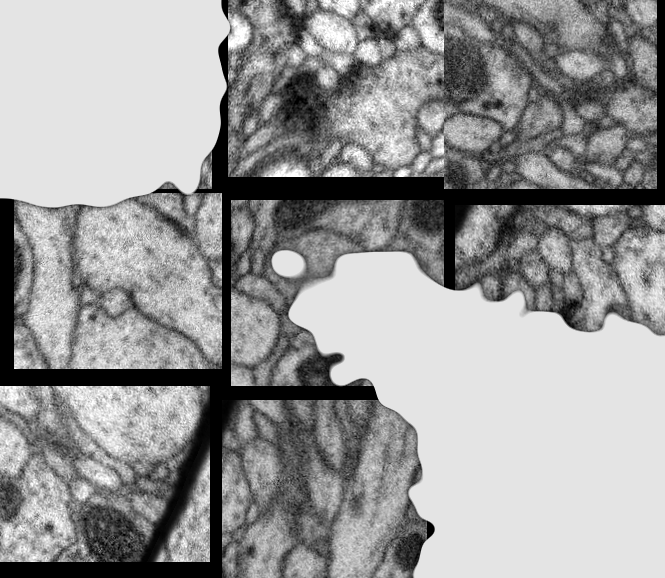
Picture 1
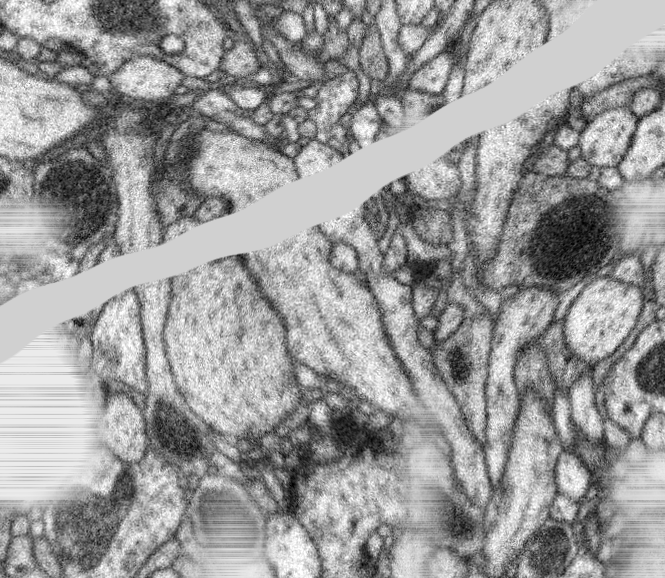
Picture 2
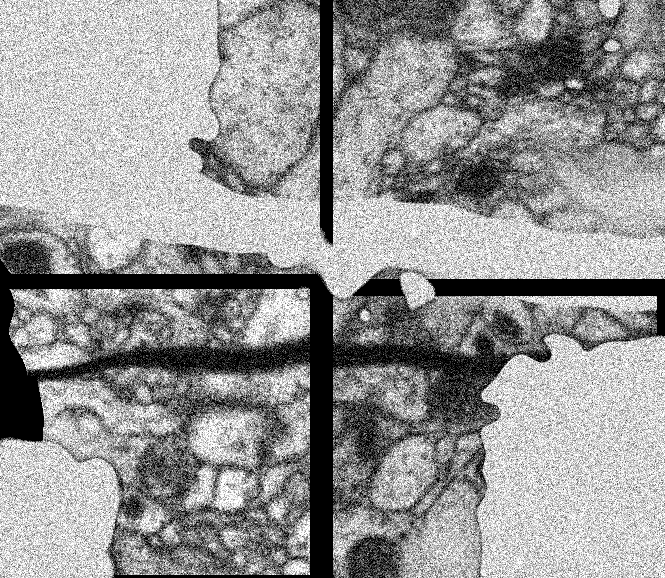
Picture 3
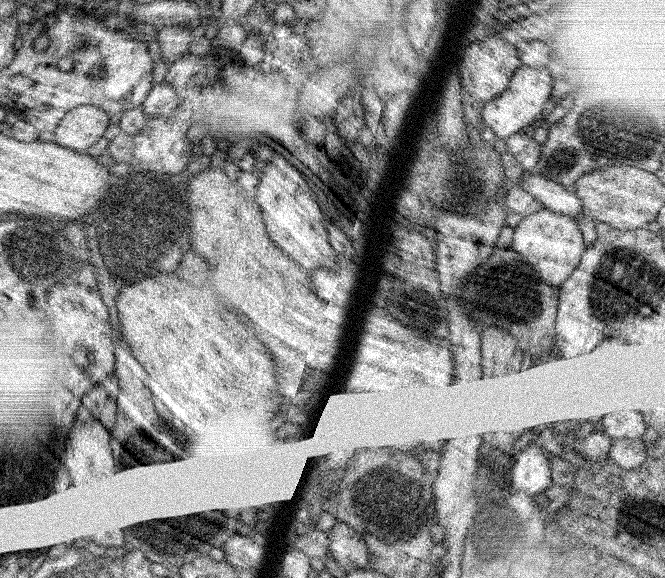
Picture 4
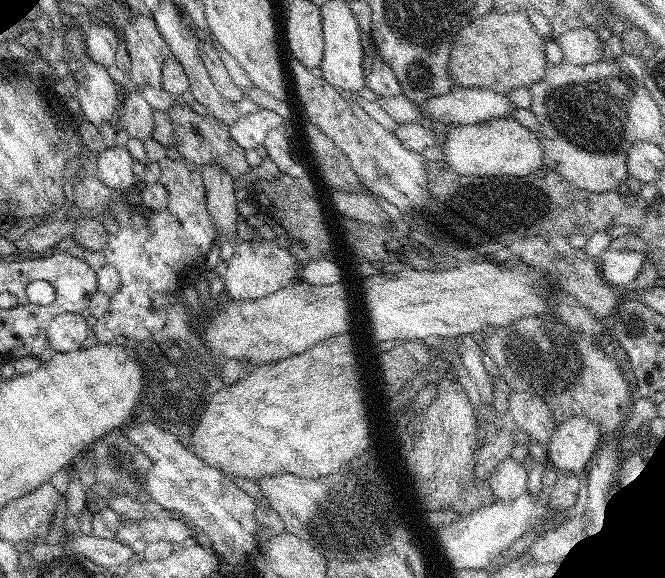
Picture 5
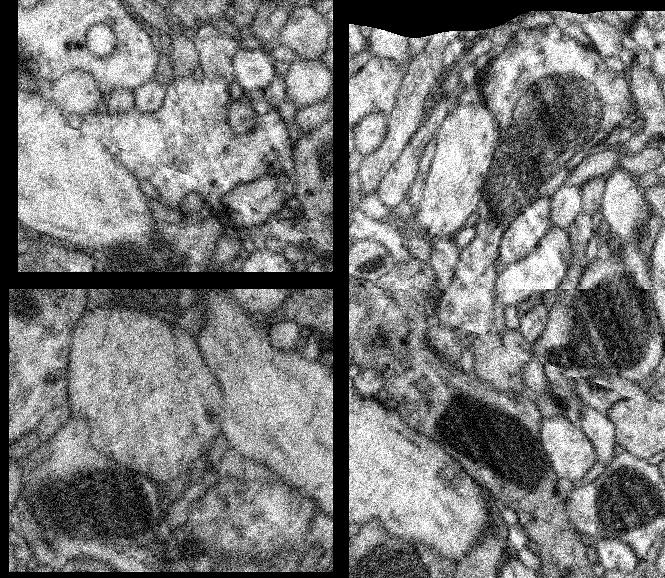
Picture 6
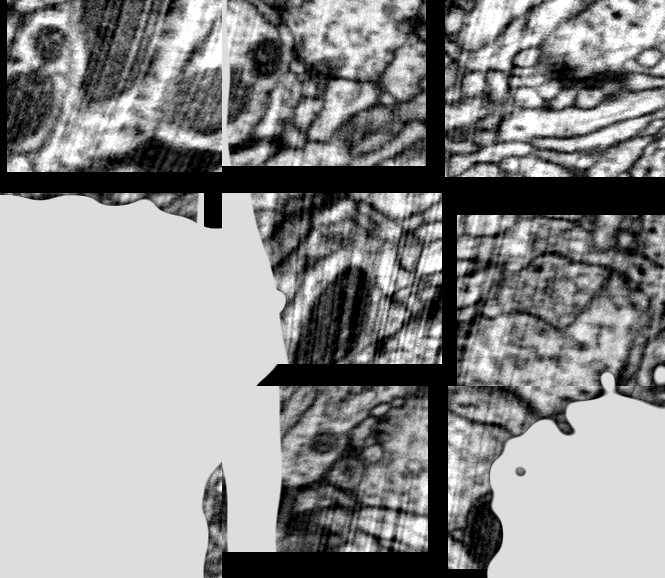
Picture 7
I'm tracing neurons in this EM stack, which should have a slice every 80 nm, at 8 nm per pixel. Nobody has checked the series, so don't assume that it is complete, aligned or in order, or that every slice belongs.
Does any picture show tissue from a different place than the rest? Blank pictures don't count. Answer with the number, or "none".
7

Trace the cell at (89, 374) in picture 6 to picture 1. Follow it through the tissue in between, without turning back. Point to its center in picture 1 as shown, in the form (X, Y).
(130, 391)

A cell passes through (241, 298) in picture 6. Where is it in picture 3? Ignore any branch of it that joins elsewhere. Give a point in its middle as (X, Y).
(438, 130)

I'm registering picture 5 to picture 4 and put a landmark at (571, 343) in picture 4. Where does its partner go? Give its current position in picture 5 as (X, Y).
(602, 185)

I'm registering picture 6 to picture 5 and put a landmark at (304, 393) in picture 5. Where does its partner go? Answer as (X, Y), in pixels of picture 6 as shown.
(171, 389)

